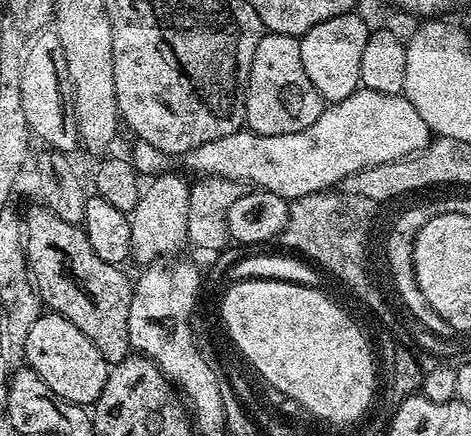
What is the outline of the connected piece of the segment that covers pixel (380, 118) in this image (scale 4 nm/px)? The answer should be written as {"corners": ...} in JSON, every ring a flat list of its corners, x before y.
{"corners":[[360,89,339,102,328,104,321,115,300,133,257,135,240,129,217,141,197,145,185,157,196,176,227,178,294,201,303,196,330,190,365,168,396,163,430,146,433,132,413,107,406,94,386,95]]}

